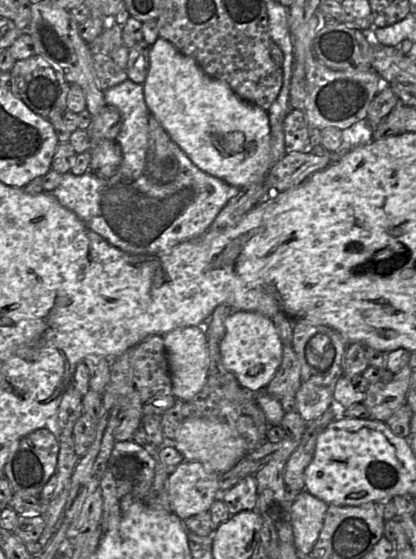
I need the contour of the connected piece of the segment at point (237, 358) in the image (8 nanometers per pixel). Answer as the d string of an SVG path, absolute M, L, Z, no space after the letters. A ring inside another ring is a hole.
M233 311L224 321L225 333L219 342L224 367L231 372L238 383L252 391L264 389L272 380L282 361L283 344L271 318L255 311Z

